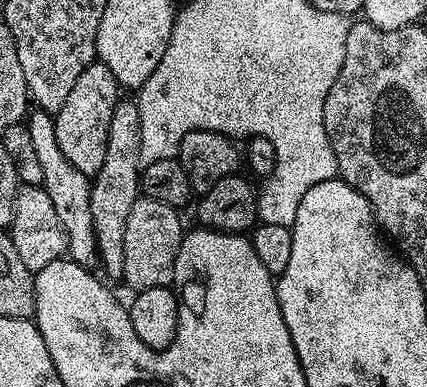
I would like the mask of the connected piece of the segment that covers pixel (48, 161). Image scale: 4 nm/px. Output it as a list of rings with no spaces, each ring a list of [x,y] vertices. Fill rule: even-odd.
[[[34,109],[28,115],[27,125],[31,132],[31,144],[35,144],[35,152],[39,164],[43,167],[43,187],[55,206],[59,224],[66,234],[66,251],[72,261],[80,266],[91,268],[91,185],[90,175],[79,172],[67,156],[59,148],[59,140],[55,140],[53,118],[45,111]],[[33,114],[33,115],[32,115]]]

